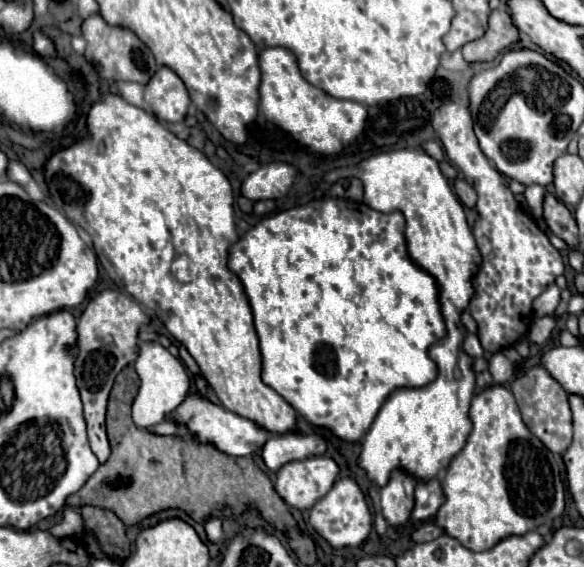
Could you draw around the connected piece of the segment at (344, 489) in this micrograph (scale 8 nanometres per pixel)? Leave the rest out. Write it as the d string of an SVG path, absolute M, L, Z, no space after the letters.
M351 477L337 479L333 489L311 507L309 523L335 549L361 545L371 531L371 513L369 513L365 495L359 489L359 485L355 483L355 479L351 479Z

